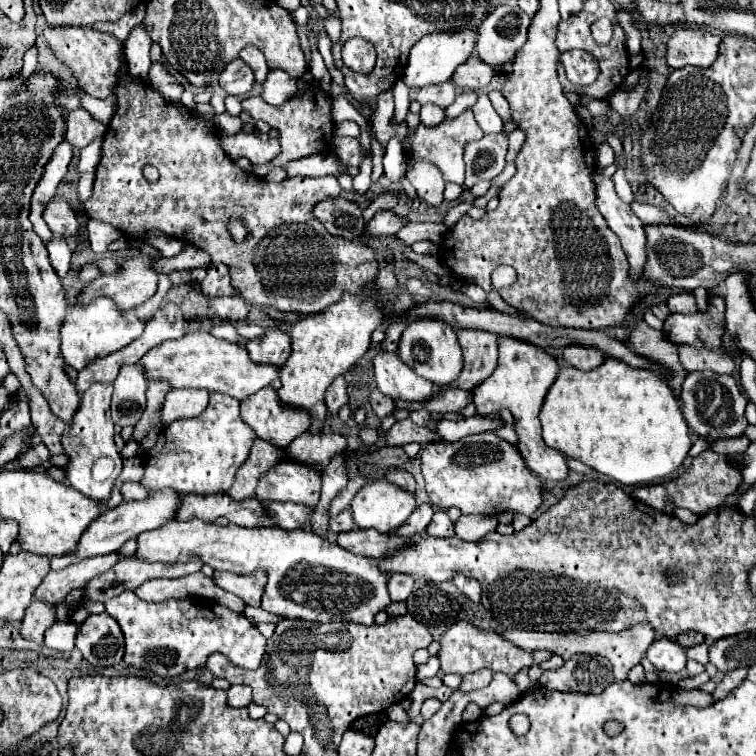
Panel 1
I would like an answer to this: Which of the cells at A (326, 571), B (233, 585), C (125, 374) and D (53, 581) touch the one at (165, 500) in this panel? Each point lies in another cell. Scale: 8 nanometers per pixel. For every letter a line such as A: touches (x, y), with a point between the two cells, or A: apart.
A: touches (156, 528)
B: apart
C: apart
D: touches (83, 559)

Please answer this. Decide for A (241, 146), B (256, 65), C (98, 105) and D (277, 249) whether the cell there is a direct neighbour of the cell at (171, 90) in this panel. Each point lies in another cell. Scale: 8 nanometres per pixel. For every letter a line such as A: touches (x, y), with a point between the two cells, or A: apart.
A: apart
B: apart
C: apart
D: touches (158, 93)

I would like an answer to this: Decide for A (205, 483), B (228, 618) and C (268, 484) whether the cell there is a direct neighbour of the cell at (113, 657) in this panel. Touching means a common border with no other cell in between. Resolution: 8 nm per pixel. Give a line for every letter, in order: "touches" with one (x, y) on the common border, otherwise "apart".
A: apart
B: touches (121, 630)
C: apart

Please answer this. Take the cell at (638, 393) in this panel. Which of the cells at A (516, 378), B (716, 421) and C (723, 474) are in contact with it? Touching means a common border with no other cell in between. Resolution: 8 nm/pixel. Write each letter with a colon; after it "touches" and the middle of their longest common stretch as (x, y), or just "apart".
A: touches (540, 420)
B: touches (683, 415)
C: touches (662, 480)

